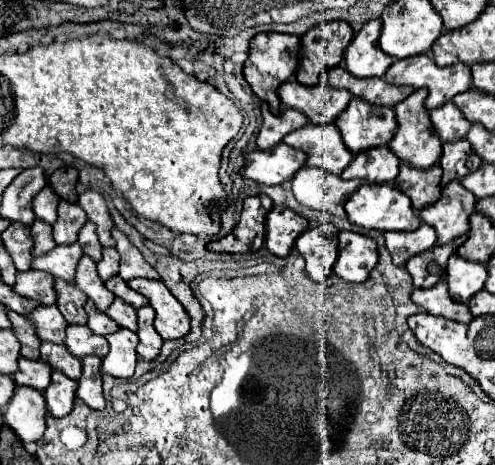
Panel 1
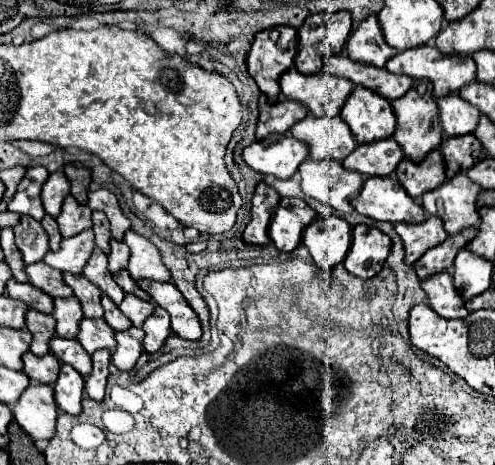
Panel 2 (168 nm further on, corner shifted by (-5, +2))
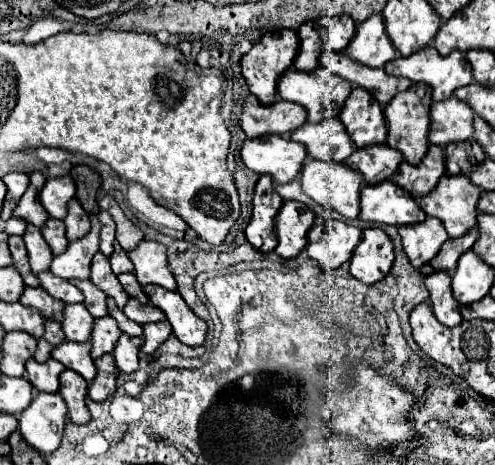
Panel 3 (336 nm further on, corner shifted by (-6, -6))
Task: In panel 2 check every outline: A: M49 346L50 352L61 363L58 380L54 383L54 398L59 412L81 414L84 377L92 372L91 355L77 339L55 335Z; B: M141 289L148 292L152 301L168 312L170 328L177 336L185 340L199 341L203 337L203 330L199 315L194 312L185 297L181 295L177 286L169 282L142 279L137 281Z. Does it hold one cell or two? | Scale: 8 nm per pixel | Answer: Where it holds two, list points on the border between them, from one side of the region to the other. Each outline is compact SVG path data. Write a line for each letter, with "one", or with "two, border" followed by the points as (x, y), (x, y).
A: two, border (61, 363), (64, 362), (72, 365), (84, 376)
B: one

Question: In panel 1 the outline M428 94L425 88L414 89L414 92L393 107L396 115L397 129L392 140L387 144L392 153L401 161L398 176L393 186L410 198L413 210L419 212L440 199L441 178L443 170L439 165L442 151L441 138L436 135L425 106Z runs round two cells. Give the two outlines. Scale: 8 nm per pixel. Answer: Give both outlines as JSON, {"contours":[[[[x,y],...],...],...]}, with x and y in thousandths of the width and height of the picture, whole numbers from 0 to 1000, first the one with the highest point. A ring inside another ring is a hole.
{"contours":[[[[859,189],[836,191],[836,198],[794,230],[800,247],[802,277],[792,301],[782,310],[792,329],[808,342],[810,351],[826,353],[834,361],[861,366],[887,351],[893,325],[891,297],[881,290],[859,228],[865,202]]],[[[810,351],[794,400],[828,426],[834,452],[846,456],[889,428],[895,366],[887,351],[873,361],[848,366]]]]}

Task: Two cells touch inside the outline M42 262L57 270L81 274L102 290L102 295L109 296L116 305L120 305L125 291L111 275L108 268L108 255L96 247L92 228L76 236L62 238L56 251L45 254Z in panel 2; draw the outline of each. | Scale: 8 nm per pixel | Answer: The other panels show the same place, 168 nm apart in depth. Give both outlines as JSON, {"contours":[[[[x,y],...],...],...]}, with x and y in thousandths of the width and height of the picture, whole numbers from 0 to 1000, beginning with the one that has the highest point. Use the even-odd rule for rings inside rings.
{"contours":[[[[178,490],[154,508],[125,512],[121,531],[113,540],[95,542],[85,563],[123,587],[164,589],[192,531],[188,495]]],[[[192,531],[172,578],[168,578],[168,594],[182,606],[196,613],[206,624],[206,634],[220,637],[222,645],[234,656],[242,656],[253,639],[253,626],[224,591],[218,576],[218,548],[212,542]]]]}

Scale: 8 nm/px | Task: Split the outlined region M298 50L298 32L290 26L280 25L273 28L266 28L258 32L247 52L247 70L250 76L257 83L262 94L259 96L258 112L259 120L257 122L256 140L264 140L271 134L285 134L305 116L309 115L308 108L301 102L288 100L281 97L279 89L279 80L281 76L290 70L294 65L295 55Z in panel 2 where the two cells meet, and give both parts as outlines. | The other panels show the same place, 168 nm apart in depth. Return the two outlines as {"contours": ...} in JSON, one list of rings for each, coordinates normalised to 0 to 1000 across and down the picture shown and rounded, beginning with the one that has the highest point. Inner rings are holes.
{"contours":[[[[566,54],[552,60],[537,60],[521,69],[499,112],[499,151],[505,163],[519,178],[527,200],[535,200],[543,222],[562,219],[568,211],[564,172],[568,163],[586,151],[594,140],[596,118],[602,108],[602,69],[586,56]]],[[[535,200],[523,206],[521,232],[517,301],[533,301],[547,288],[576,288],[594,267],[624,247],[622,232],[608,219],[568,209],[562,219],[543,222]]]]}

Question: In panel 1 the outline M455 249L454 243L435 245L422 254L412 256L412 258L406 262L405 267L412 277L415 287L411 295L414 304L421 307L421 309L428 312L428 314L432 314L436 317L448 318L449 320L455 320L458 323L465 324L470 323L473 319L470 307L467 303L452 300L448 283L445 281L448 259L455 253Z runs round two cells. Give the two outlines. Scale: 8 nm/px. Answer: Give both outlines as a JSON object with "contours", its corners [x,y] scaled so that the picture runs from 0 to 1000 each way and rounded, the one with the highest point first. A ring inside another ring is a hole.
{"contours":[[[[917,523],[879,527],[869,538],[832,551],[820,563],[820,581],[832,596],[838,619],[873,619],[899,600],[905,557],[919,544]]],[[[899,600],[883,606],[873,619],[838,619],[830,643],[855,669],[881,682],[905,684],[931,697],[949,695],[956,686],[943,652],[913,645]]]]}

